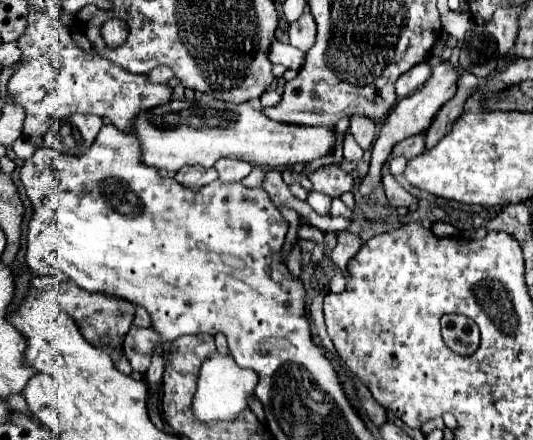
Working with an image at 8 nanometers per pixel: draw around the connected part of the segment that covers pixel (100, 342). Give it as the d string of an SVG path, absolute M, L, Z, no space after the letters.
M72 282L58 284L58 290L60 290L58 292L58 308L64 310L64 314L68 314L76 322L76 326L80 328L84 338L92 346L100 346L102 350L106 346L108 354L112 356L112 362L126 362L126 356L122 350L122 340L130 330L136 306L130 304L128 300L122 300L122 298L110 298L104 294L90 294Z

